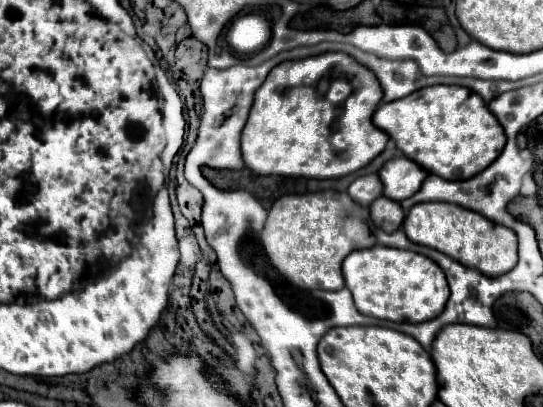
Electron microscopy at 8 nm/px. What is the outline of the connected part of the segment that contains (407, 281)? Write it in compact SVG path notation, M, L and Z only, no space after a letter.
M374 245L370 249L352 251L342 263L346 287L352 291L358 311L376 319L424 323L436 319L450 295L446 275L426 255L414 251L402 251L394 247Z

